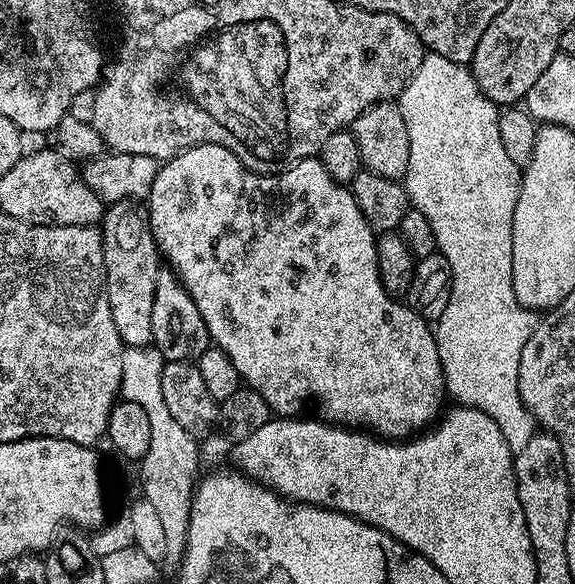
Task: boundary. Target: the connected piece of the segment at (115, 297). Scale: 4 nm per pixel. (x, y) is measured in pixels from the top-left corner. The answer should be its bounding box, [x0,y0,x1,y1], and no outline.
[101,200,161,347]

